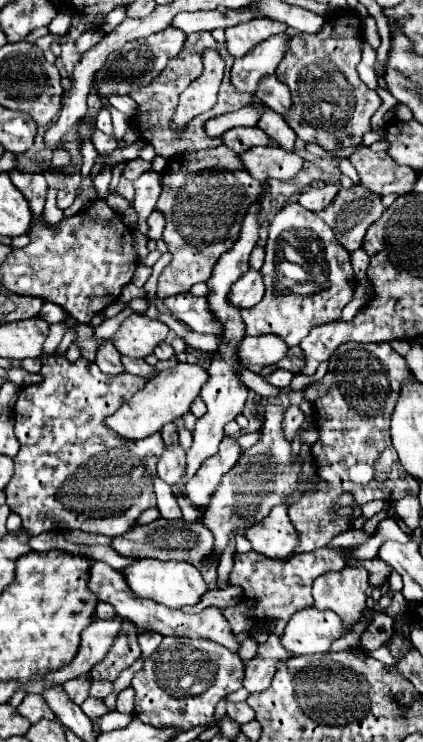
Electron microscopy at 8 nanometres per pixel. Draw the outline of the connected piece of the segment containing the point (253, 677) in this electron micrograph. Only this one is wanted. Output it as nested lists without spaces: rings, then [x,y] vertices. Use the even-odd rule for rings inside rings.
[[[269,634],[265,642],[259,644],[257,654],[249,660],[245,666],[245,680],[243,686],[253,692],[263,692],[271,686],[271,678],[277,670],[279,662],[285,662],[291,658],[291,652],[283,648],[279,634]]]

